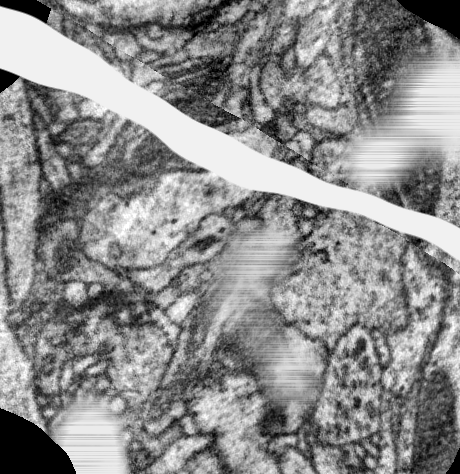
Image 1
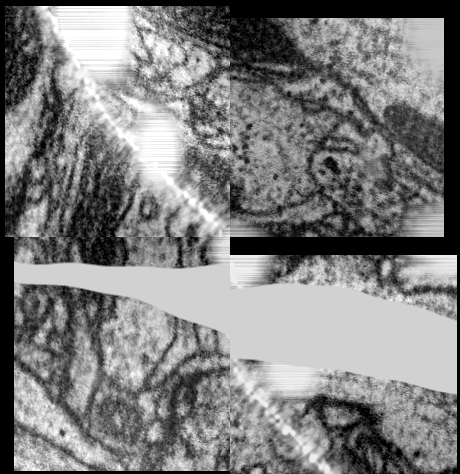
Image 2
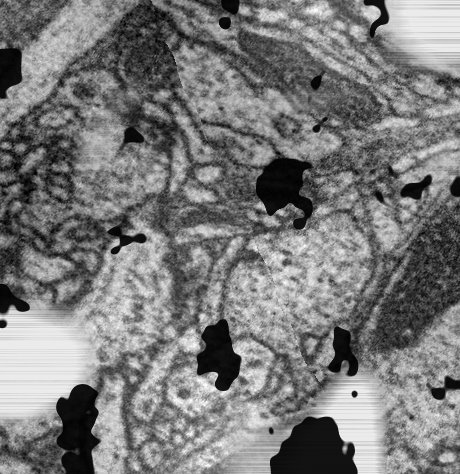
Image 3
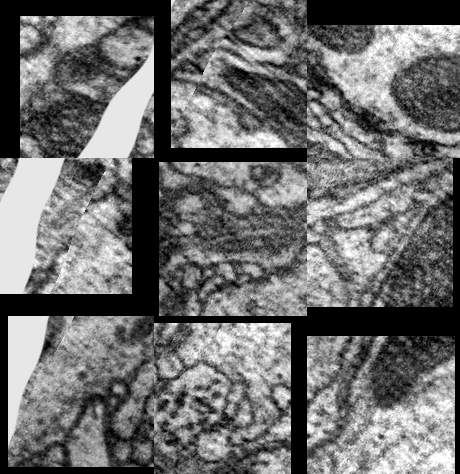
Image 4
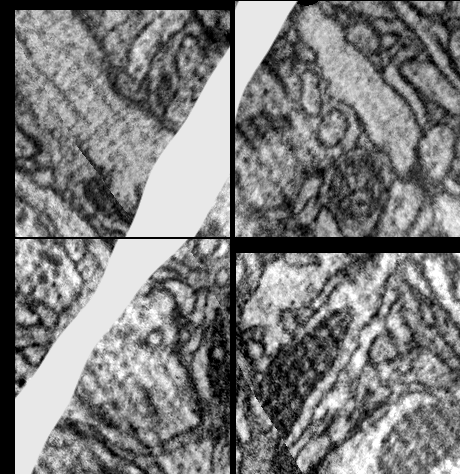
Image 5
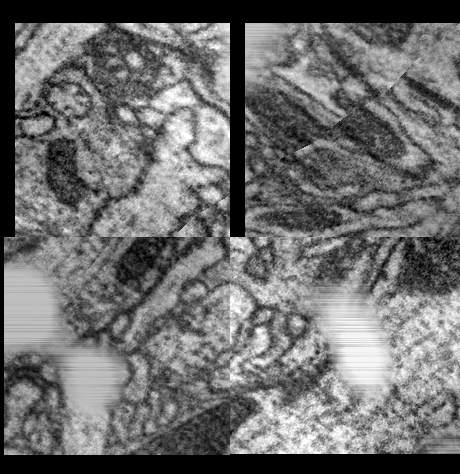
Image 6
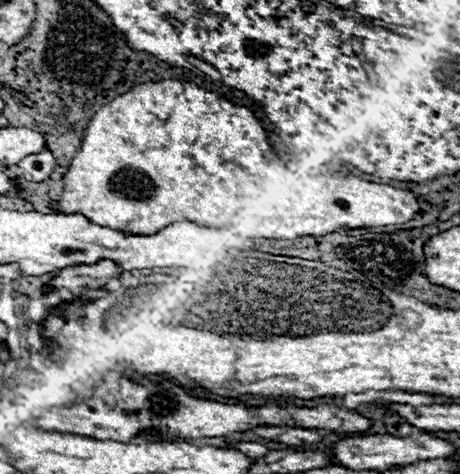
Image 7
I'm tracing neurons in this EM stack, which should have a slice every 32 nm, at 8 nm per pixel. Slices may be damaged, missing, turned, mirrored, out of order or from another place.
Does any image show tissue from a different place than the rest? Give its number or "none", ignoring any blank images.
7

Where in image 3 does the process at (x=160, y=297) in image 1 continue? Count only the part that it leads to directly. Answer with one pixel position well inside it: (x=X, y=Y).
(x=204, y=176)

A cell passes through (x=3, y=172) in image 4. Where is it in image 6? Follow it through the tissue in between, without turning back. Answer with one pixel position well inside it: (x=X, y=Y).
(x=57, y=184)

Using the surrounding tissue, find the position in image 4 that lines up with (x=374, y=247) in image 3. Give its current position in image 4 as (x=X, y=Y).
(x=347, y=280)

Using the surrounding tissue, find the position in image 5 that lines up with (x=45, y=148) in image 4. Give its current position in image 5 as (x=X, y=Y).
(x=338, y=160)

